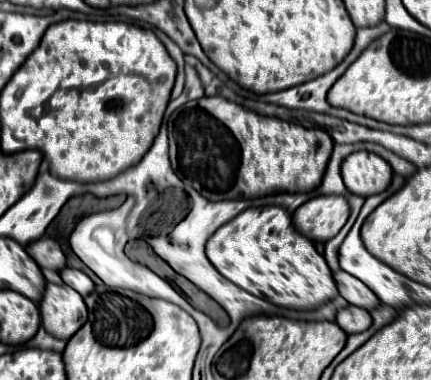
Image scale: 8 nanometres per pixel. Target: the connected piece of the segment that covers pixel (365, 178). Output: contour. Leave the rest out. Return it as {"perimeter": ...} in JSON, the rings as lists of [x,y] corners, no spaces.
{"perimeter":[[[358,151],[344,159],[342,179],[350,193],[370,197],[388,187],[392,181],[392,167],[374,153]]]}

